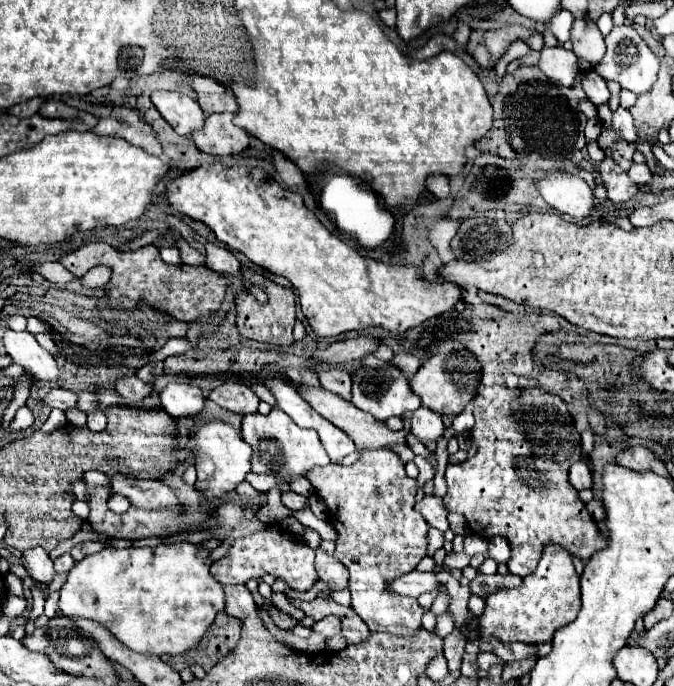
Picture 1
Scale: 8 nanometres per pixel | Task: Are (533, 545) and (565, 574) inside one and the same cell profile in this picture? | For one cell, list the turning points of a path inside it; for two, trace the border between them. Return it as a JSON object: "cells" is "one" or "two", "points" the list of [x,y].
{"cells":"two","points":[[522,578],[537,568],[544,548],[548,544],[560,545],[560,548],[566,549],[570,555]]}

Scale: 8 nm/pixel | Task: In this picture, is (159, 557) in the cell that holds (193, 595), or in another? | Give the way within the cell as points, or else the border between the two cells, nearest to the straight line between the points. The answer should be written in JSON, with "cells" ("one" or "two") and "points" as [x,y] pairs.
{"cells":"one","points":[[184,570]]}

